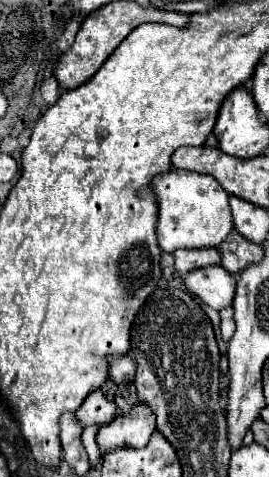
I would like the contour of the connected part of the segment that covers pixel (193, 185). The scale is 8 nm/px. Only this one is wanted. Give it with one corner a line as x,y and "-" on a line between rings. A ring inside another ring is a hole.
172,168
152,180
154,182
150,182
150,190
154,192
158,206
156,236
164,252
174,252
178,248
218,246
228,236
232,230
228,194
222,190
220,182
214,182
214,176

